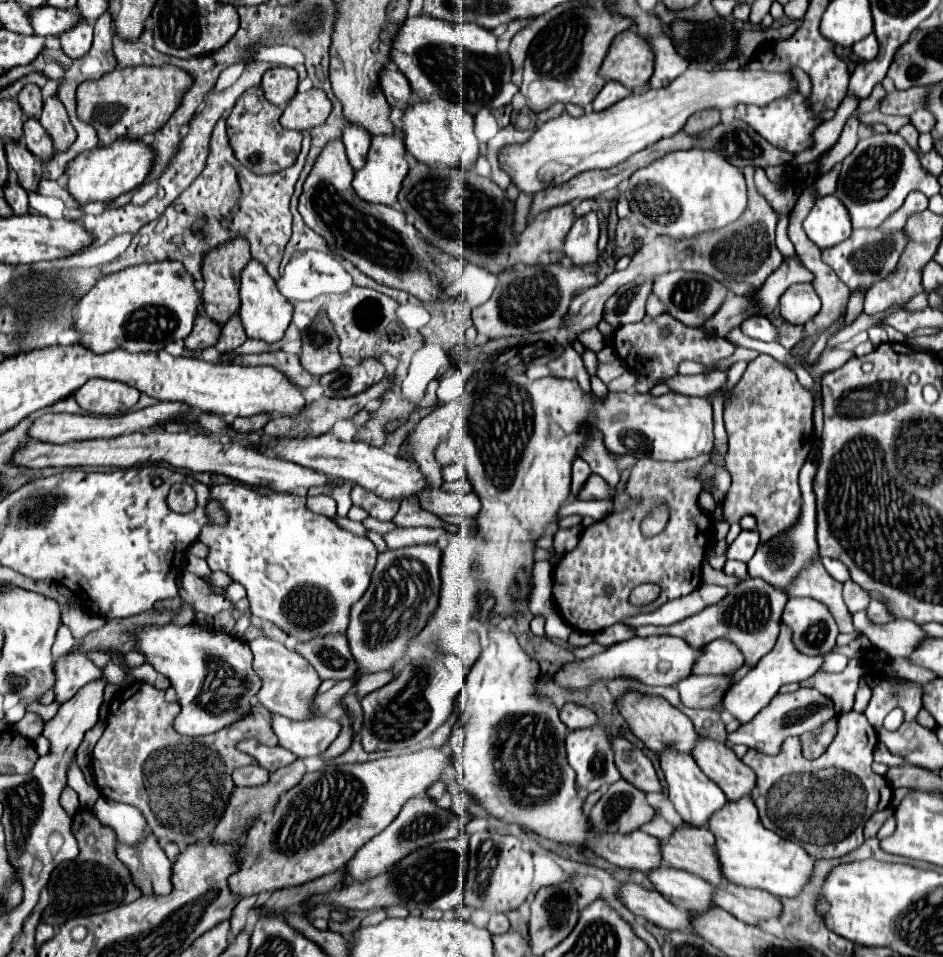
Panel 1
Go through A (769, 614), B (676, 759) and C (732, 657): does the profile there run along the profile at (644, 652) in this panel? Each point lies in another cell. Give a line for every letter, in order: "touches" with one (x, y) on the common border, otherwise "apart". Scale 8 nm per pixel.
A: touches (671, 635)
B: apart
C: touches (696, 661)

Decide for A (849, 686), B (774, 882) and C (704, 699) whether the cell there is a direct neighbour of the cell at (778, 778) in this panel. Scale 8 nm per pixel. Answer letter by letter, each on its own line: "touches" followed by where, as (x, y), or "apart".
A: touches (844, 712)
B: touches (778, 834)
C: apart

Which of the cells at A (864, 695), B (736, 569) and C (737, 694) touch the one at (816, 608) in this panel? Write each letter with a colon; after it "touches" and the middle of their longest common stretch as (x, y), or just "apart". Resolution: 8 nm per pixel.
A: apart
B: apart
C: touches (796, 646)

